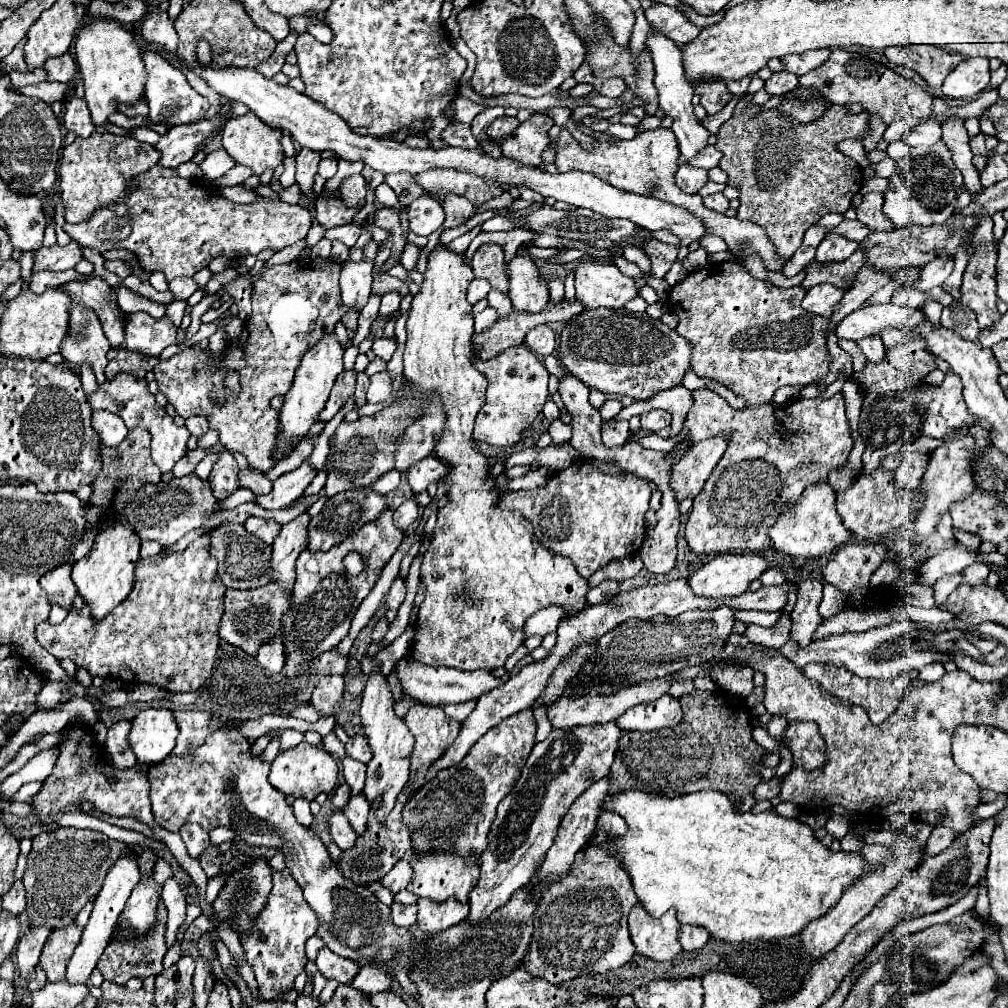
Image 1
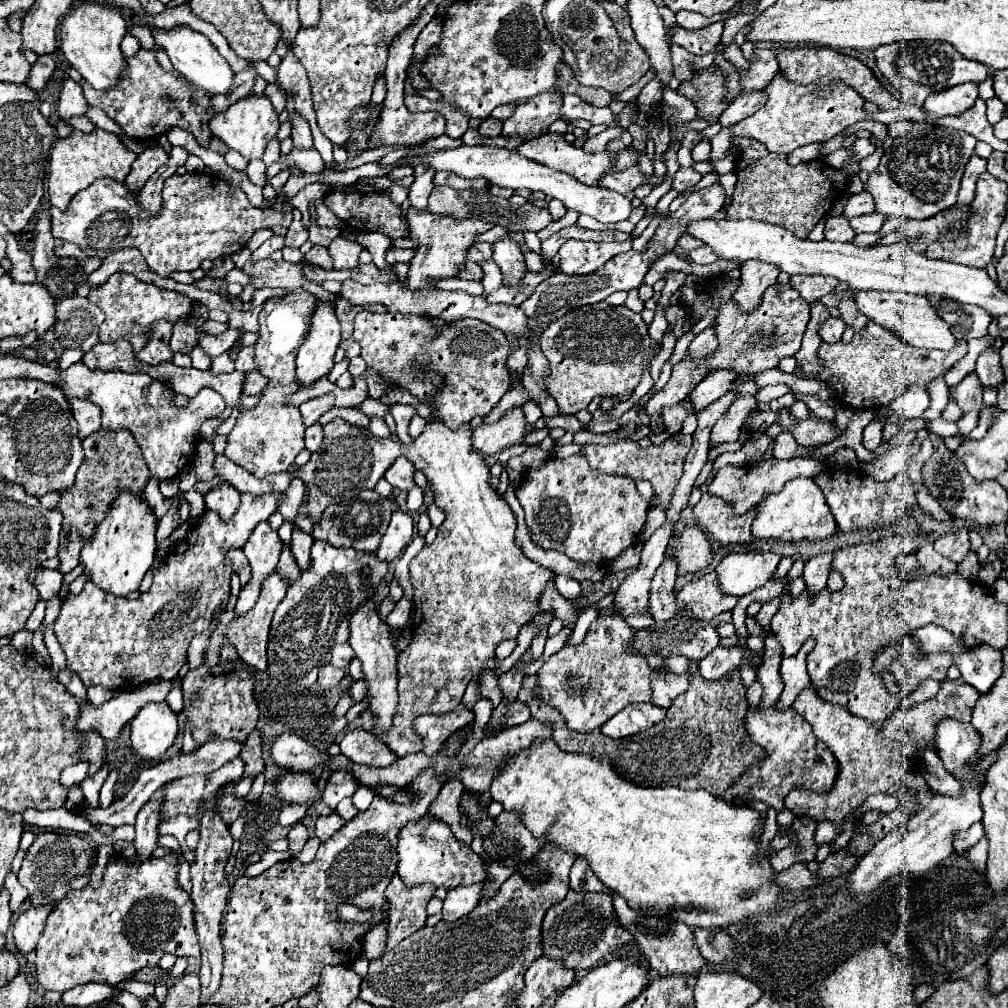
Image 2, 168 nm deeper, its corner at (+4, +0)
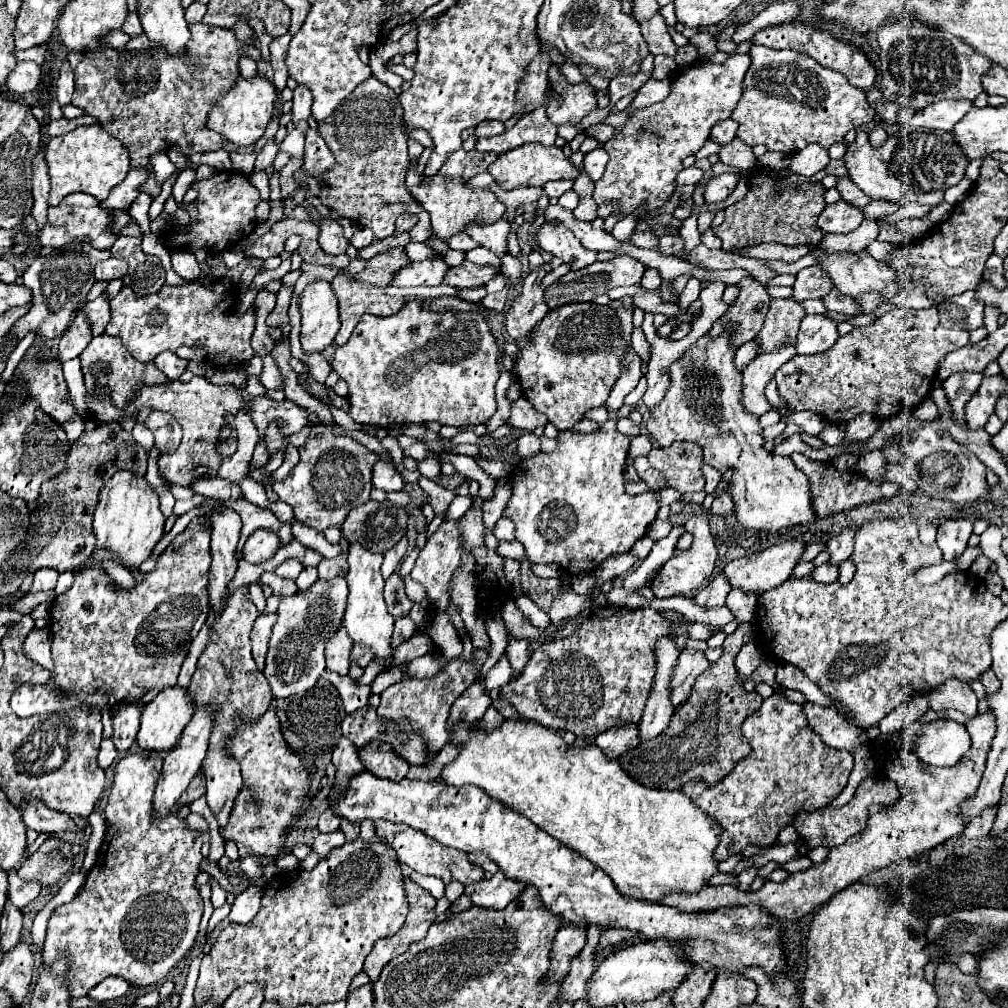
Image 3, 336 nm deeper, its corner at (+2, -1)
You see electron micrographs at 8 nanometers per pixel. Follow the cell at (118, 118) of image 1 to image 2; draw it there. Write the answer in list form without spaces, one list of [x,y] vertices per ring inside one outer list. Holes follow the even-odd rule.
[[[65,79],[63,89],[61,89],[61,99],[59,99],[59,105],[57,105],[59,117],[67,121],[67,119],[71,119],[75,115],[85,115],[87,107],[89,105],[87,105],[87,101],[83,97],[81,85],[75,83],[73,79]]]

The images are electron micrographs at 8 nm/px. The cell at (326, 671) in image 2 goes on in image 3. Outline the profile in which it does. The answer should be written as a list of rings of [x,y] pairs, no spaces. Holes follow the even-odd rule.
[[[341,628],[333,634],[333,638],[325,646],[325,658],[327,658],[327,670],[337,672],[339,676],[347,676],[349,672],[349,650],[353,646],[353,640],[349,638],[347,630]]]

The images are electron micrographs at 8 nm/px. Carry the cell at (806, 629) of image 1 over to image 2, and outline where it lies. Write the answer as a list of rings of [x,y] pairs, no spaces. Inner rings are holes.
[[[821,553],[807,561],[803,579],[811,593],[817,593],[827,585],[827,577],[831,573],[831,561],[833,561],[833,553]]]

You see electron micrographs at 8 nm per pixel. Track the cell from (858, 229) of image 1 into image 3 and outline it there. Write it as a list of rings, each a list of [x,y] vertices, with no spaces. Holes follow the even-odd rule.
[[[871,200],[869,206],[863,208],[863,216],[865,218],[871,218],[871,220],[877,220],[881,216],[887,216],[887,214],[893,214],[895,210],[899,210],[897,204],[893,202],[883,202],[883,200]]]

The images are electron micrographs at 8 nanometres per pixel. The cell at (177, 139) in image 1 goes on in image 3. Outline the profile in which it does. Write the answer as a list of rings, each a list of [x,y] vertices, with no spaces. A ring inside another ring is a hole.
[[[131,168],[127,178],[111,190],[111,194],[105,198],[105,202],[101,202],[101,206],[113,208],[113,210],[119,210],[119,208],[127,210],[133,204],[133,200],[139,196],[139,188],[141,184],[145,184],[145,178],[149,178],[149,170]]]

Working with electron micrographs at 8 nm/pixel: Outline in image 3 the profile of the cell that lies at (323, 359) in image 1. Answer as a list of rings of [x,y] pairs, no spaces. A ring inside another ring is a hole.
[[[313,282],[301,294],[301,346],[305,354],[323,352],[337,336],[337,298],[329,282]]]

